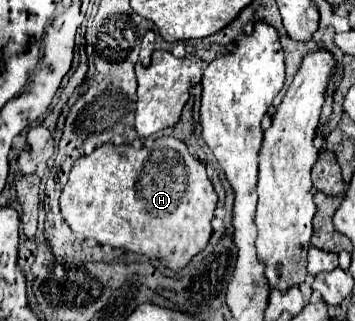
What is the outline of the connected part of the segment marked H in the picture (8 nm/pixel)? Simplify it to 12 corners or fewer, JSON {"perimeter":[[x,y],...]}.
{"perimeter":[[176,137],[74,163],[74,233],[180,271],[218,195]]}

